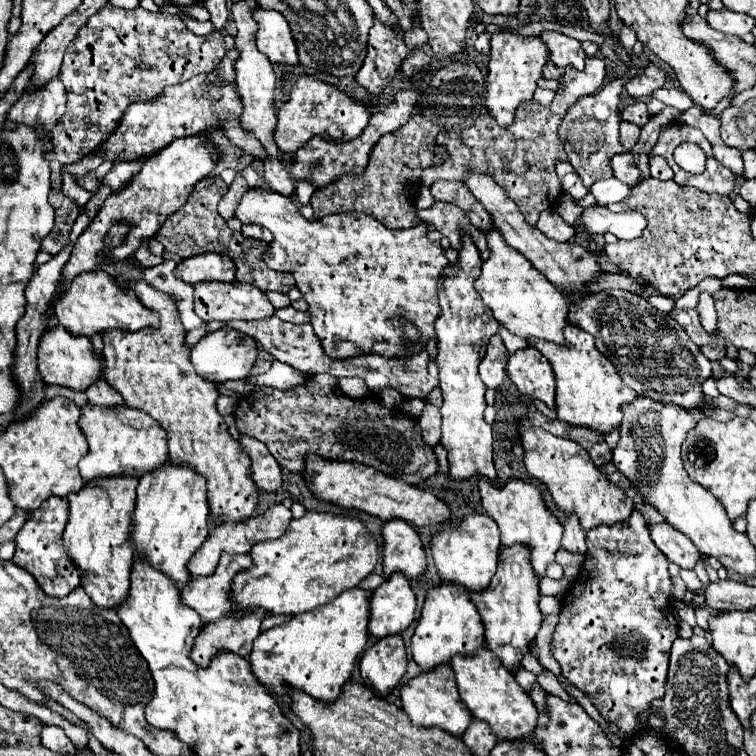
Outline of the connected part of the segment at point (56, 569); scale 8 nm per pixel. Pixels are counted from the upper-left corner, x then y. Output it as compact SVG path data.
M51 496L49 500L45 500L41 504L41 508L27 514L25 526L15 536L17 550L15 550L13 562L19 568L31 572L31 576L35 576L39 588L47 596L55 596L55 598L65 598L67 594L71 594L81 584L81 572L79 572L79 568L75 568L71 558L67 556L63 542L61 542L67 518L69 518L67 500L59 498L59 496Z

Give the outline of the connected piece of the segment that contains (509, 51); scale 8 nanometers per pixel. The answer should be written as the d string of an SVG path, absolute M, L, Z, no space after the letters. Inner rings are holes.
M499 32L491 36L491 52L489 52L489 72L487 72L487 94L485 106L489 114L499 122L499 126L509 128L515 118L515 110L519 104L533 98L537 90L537 80L541 78L541 70L547 62L547 46L541 38L521 38L511 32Z

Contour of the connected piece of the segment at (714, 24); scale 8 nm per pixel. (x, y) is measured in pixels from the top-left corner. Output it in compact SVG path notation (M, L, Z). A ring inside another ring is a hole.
M709 10L707 12L707 22L713 30L719 30L723 34L733 34L733 36L743 36L753 30L755 20L747 14L733 12L733 10Z

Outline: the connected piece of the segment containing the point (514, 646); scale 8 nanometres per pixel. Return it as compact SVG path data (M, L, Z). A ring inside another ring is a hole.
M527 544L503 546L491 584L481 592L471 592L471 600L485 626L485 646L495 652L509 670L517 668L521 664L521 656L529 652L529 644L543 622L543 614L539 610L539 578L531 568Z

